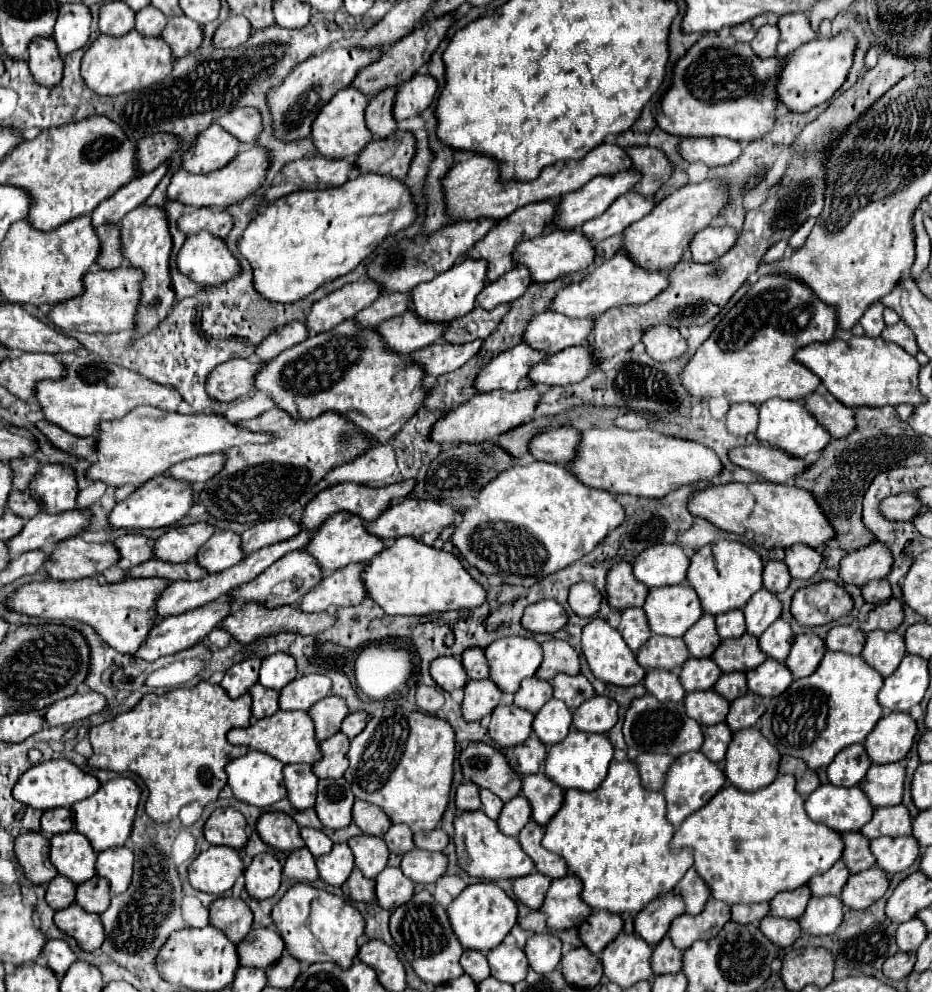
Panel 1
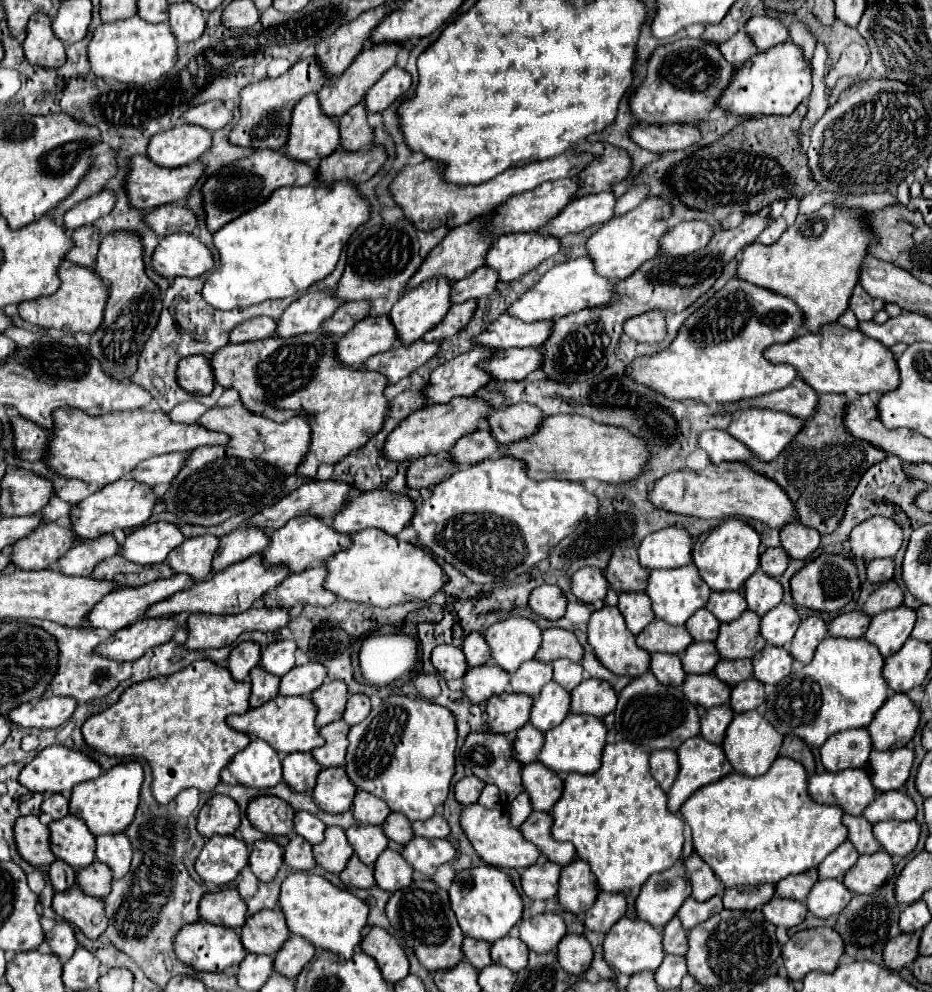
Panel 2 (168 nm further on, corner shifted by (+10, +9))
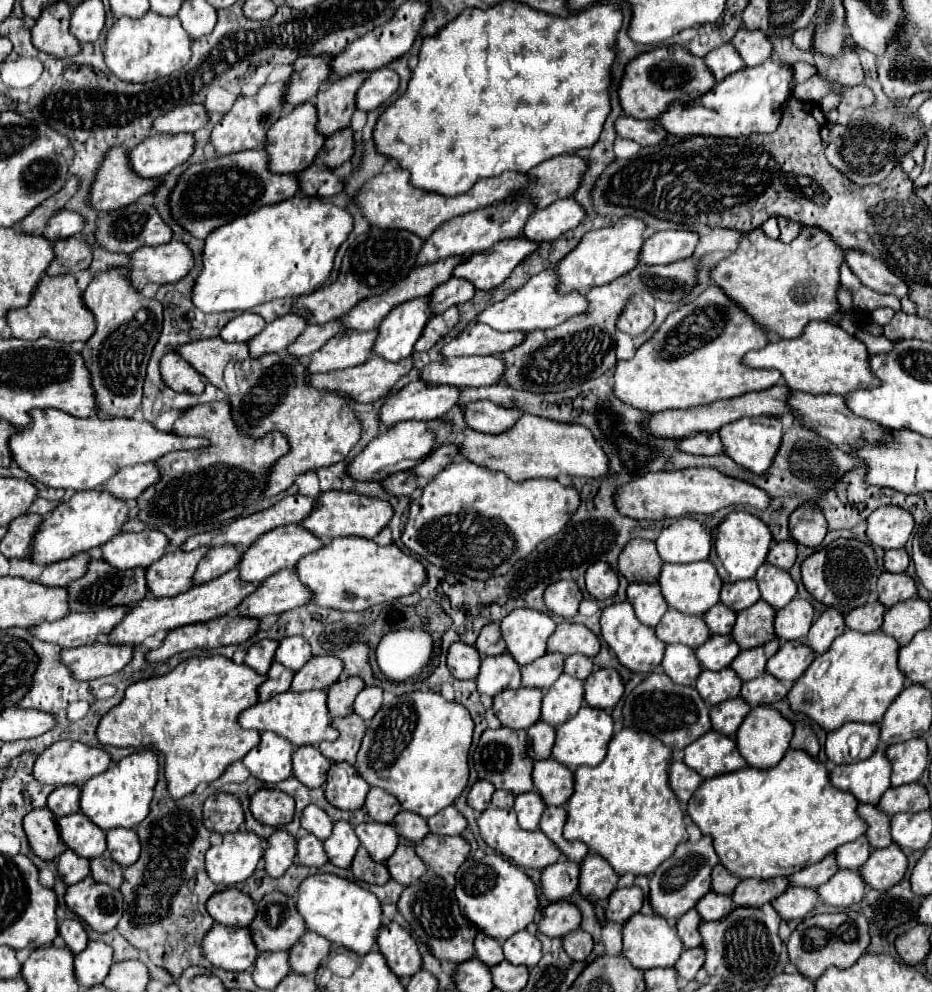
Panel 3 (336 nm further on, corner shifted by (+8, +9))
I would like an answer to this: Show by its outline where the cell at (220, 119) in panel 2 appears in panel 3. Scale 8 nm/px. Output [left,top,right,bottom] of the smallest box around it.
[154,105,208,133]

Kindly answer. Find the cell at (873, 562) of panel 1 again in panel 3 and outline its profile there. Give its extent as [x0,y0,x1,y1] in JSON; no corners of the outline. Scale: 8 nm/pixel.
[866,505,914,551]

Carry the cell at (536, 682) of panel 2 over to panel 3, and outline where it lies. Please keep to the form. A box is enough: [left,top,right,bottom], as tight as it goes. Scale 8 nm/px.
[522,653,564,691]

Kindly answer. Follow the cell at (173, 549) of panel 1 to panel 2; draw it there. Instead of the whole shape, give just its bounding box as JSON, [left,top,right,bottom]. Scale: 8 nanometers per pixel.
[120,521,186,565]

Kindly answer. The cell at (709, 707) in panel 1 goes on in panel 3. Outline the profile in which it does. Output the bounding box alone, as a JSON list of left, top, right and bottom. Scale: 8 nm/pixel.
[696,667,742,705]

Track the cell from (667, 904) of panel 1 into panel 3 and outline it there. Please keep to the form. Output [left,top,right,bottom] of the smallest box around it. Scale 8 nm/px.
[650,835,720,919]

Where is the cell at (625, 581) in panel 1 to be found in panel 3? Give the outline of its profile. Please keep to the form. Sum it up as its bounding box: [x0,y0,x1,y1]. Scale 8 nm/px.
[618,539,662,583]

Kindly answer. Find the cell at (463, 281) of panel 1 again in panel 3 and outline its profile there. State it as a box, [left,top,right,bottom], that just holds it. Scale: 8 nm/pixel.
[372,297,430,363]

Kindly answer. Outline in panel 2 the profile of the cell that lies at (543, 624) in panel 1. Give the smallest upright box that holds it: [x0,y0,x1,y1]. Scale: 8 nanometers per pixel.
[530,585,566,619]

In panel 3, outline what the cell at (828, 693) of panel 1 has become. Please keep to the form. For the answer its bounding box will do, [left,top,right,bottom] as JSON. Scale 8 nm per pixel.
[788,629,906,731]

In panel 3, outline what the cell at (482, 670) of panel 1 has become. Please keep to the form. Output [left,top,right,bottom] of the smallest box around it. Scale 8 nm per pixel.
[476,623,506,657]

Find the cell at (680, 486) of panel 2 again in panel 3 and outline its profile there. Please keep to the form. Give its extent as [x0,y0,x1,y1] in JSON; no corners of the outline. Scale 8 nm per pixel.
[614,467,768,521]

